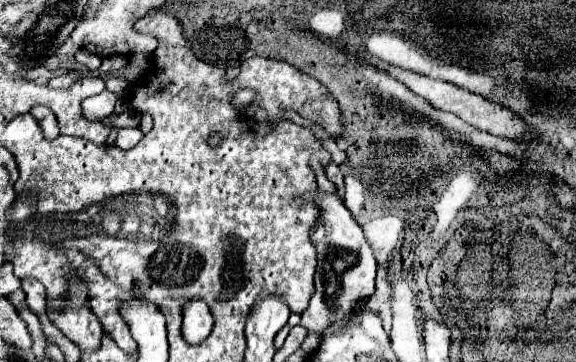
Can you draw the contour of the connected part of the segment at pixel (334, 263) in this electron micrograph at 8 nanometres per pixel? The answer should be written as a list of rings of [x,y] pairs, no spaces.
[[[315,188],[305,194],[305,202],[317,206],[319,218],[311,226],[311,242],[317,248],[315,294],[309,300],[307,310],[301,314],[301,324],[307,330],[321,334],[327,324],[341,320],[347,312],[353,310],[353,306],[357,306],[357,302],[373,294],[377,262],[361,226],[353,220],[351,212],[337,194]]]

